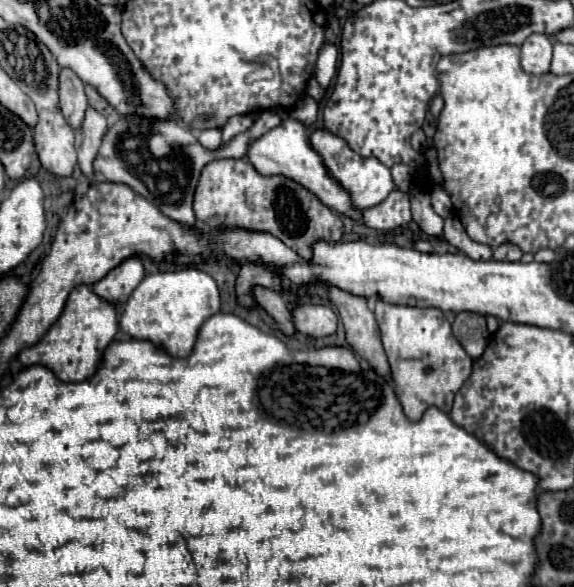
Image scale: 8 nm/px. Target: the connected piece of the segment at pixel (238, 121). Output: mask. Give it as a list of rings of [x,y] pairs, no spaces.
[[[245,114],[245,116],[233,116],[233,118],[223,126],[223,130],[221,130],[221,134],[223,134],[223,144],[227,144],[233,136],[249,130],[251,126],[253,126],[251,116],[247,116],[247,114]]]

